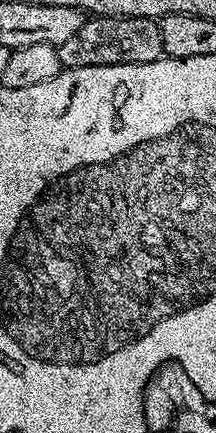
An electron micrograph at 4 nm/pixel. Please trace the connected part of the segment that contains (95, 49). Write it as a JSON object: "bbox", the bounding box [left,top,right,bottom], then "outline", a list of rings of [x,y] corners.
{"bbox":[60,17,165,68],"outline":[[[89,17],[62,44],[60,51],[60,65],[64,68],[74,66],[117,66],[118,64],[150,64],[165,57],[162,48],[160,24],[155,18],[101,18]]]}

